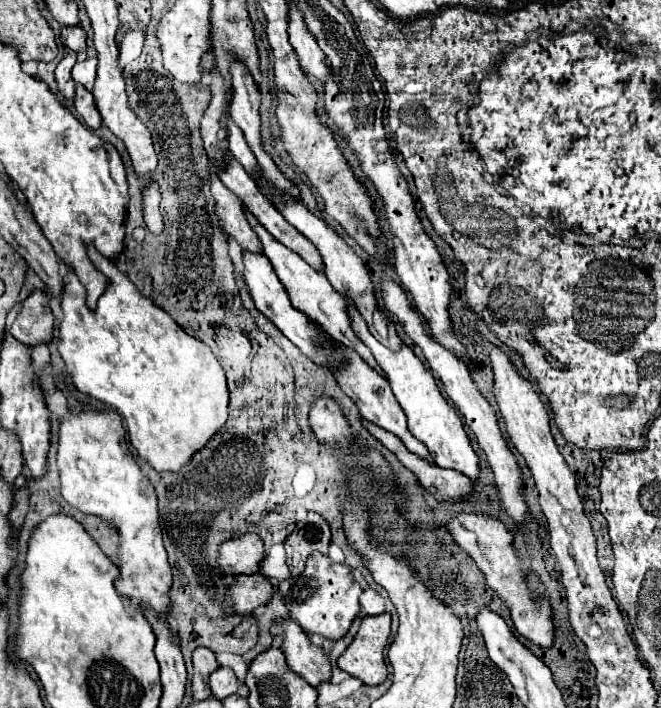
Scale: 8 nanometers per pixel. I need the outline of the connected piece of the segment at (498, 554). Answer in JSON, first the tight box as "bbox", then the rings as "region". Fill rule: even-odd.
{"bbox":[447,512,553,648],"region":[[[457,512],[453,516],[453,520],[447,524],[447,530],[453,536],[453,540],[457,544],[461,542],[461,548],[475,560],[477,568],[485,576],[487,586],[507,604],[517,632],[523,634],[525,638],[529,638],[531,642],[535,642],[543,648],[549,648],[553,644],[551,608],[547,602],[535,604],[531,600],[531,594],[529,594],[525,580],[521,576],[521,570],[519,570],[519,558],[515,556],[515,552],[511,548],[513,536],[509,534],[509,530],[497,518],[485,516],[485,514],[475,514],[475,512]]]}

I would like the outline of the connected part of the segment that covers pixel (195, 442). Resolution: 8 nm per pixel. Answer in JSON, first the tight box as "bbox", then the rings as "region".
{"bbox":[59,246,229,470],"region":[[[89,246],[89,258],[91,258],[91,262],[95,264],[95,268],[101,272],[101,274],[105,274],[107,276],[107,280],[109,280],[109,286],[105,288],[105,292],[101,294],[101,298],[99,298],[99,304],[97,304],[97,308],[95,310],[89,310],[87,308],[87,304],[85,304],[85,288],[79,284],[79,280],[75,278],[75,272],[69,268],[69,266],[65,266],[65,276],[63,276],[63,292],[61,292],[61,310],[63,310],[63,320],[61,320],[61,324],[59,324],[59,354],[61,354],[61,358],[63,358],[63,362],[65,362],[65,366],[67,366],[67,372],[71,374],[71,380],[73,380],[73,386],[79,390],[79,392],[83,392],[83,394],[89,394],[89,396],[93,396],[93,398],[97,398],[97,400],[101,400],[101,402],[105,402],[105,404],[109,404],[125,422],[127,422],[127,428],[129,428],[129,440],[131,440],[131,444],[133,444],[133,448],[137,450],[137,454],[139,454],[139,458],[141,460],[145,460],[149,466],[153,466],[155,470],[177,470],[177,468],[181,468],[185,462],[189,462],[189,458],[191,458],[191,454],[193,454],[193,450],[199,450],[201,446],[205,446],[205,442],[225,424],[225,420],[227,420],[227,404],[229,404],[229,392],[227,392],[227,384],[225,384],[225,374],[223,374],[223,368],[219,366],[219,362],[217,362],[217,358],[213,356],[213,352],[211,352],[211,348],[207,346],[207,344],[201,344],[201,340],[197,340],[197,338],[193,338],[193,336],[189,336],[189,334],[185,334],[183,332],[183,328],[165,312],[165,310],[161,310],[159,306],[155,306],[149,298],[145,298],[145,296],[141,296],[139,294],[139,290],[135,288],[135,284],[107,258],[107,256],[103,256],[103,254],[99,254],[97,250],[95,250],[95,246]]]}

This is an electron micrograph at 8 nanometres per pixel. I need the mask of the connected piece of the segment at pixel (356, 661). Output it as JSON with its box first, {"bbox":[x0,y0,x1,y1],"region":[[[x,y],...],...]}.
{"bbox":[337,614,391,686],"region":[[[391,614],[365,616],[351,646],[339,656],[337,664],[343,672],[363,680],[363,684],[377,686],[387,678],[387,664],[383,650],[391,632]]]}

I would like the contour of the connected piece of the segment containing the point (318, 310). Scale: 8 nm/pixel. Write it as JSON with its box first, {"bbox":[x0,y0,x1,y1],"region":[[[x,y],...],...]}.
{"bbox":[243,208,377,370],"region":[[[243,208],[243,212],[245,212],[251,228],[253,228],[255,234],[259,236],[259,240],[261,240],[261,244],[263,244],[263,252],[267,254],[267,258],[269,258],[269,262],[271,262],[277,278],[279,278],[279,282],[285,286],[285,290],[287,290],[293,306],[297,306],[297,310],[301,310],[303,314],[307,314],[309,318],[313,318],[313,320],[315,320],[329,336],[333,336],[337,342],[343,342],[345,346],[357,350],[357,352],[365,358],[365,362],[367,362],[367,364],[373,364],[373,368],[377,370],[377,364],[373,362],[373,356],[369,354],[369,350],[365,350],[365,346],[361,346],[361,342],[357,342],[353,330],[349,328],[349,316],[343,316],[343,314],[345,314],[345,302],[341,302],[341,294],[339,294],[337,290],[333,290],[333,286],[329,284],[329,280],[327,280],[323,274],[317,274],[317,270],[313,270],[299,254],[295,254],[295,252],[291,252],[289,248],[281,246],[281,242],[277,242],[277,240],[261,226],[261,222],[257,222],[257,218],[253,218],[253,214],[251,214],[247,208]]]}

